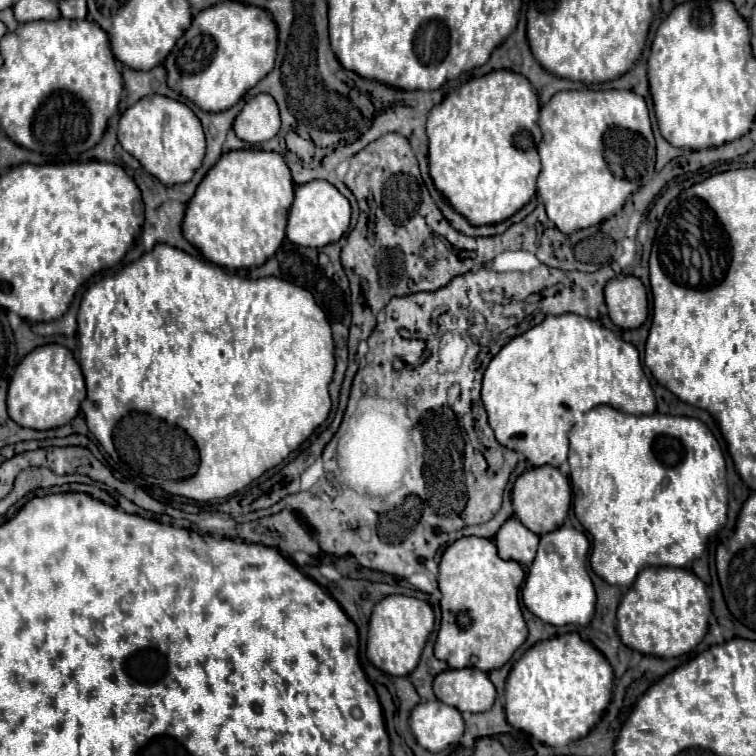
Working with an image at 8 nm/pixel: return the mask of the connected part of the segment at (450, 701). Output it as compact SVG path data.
M448 669L436 675L434 693L446 705L454 705L458 711L482 713L494 705L496 687L490 677L476 669Z

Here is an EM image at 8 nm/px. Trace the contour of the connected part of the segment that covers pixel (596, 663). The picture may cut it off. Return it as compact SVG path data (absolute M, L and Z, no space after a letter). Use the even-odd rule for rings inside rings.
M576 631L550 637L530 647L514 663L506 679L506 719L512 727L536 737L550 747L562 747L582 739L600 721L614 685L614 673L606 657Z

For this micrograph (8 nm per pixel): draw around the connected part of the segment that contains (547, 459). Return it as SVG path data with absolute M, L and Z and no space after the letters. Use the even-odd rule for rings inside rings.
M576 313L546 317L542 323L504 345L492 357L484 373L482 403L486 407L488 423L494 429L498 443L522 453L534 467L560 467L566 461L568 431L574 423L574 413L588 411L596 405L610 405L622 413L634 415L656 411L654 391L644 375L638 349L598 321Z

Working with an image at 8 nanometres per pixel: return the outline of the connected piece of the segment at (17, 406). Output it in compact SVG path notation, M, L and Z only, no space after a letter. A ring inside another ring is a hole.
M42 345L28 353L16 367L8 387L8 413L20 427L38 431L54 429L76 417L84 397L84 377L72 351L64 345Z

